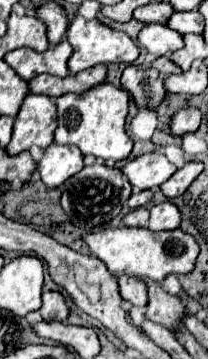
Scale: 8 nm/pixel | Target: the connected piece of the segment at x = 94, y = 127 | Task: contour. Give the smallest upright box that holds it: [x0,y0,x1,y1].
[55,82,133,160]

